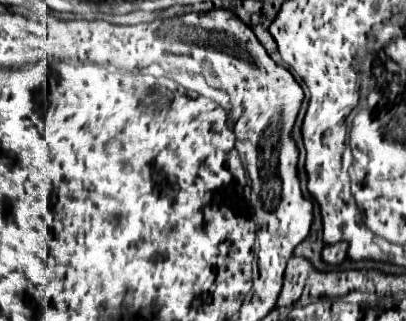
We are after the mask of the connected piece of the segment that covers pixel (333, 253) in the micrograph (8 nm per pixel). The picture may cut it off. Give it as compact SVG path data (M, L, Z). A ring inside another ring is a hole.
M338 242L338 244L332 244L332 246L324 246L322 260L326 264L340 264L346 258L346 250L348 250L348 244L346 242Z

